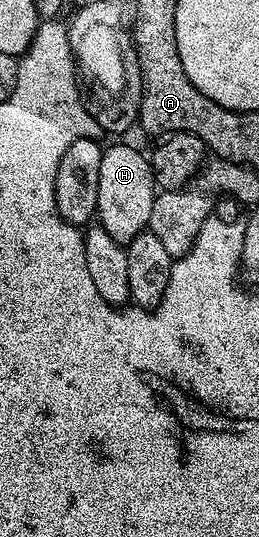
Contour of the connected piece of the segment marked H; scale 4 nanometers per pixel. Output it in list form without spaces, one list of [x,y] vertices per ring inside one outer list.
[[[117,141],[102,150],[99,165],[99,201],[96,218],[115,242],[128,245],[149,226],[151,209],[159,194],[148,156],[135,147]]]

